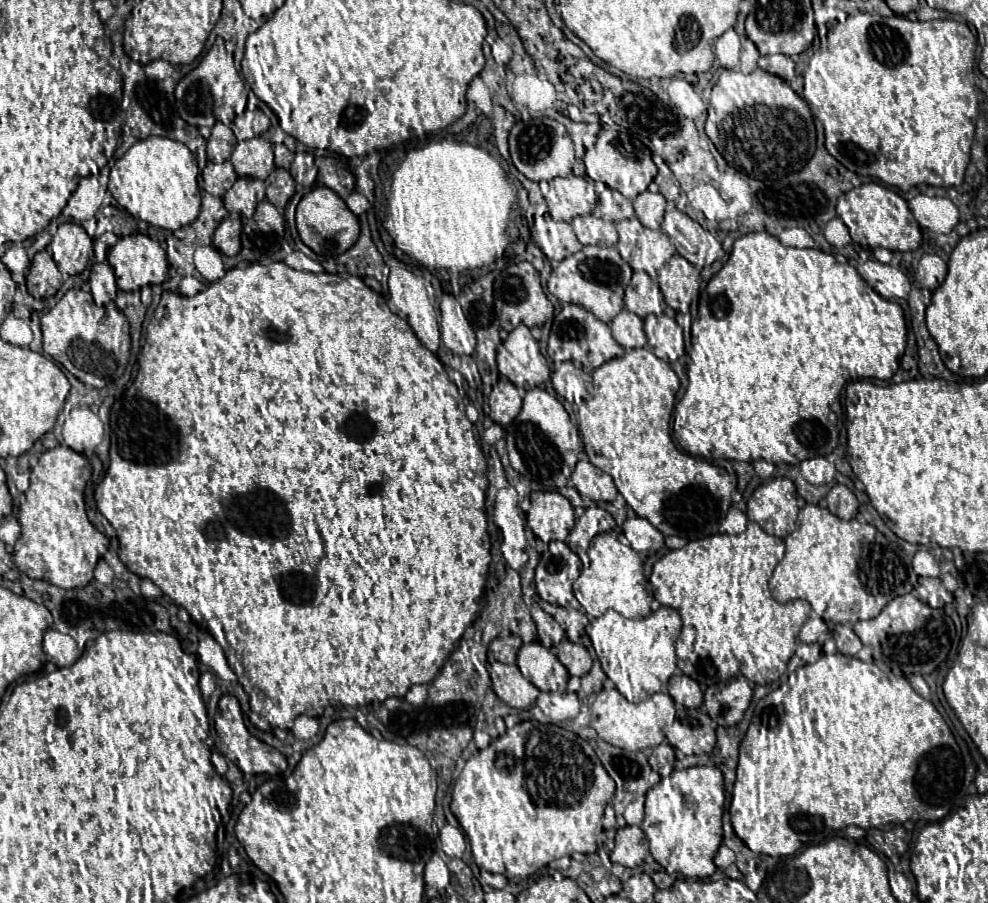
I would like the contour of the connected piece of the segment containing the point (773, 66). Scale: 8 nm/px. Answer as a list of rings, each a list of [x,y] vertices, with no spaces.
[[[765,55],[765,57],[759,59],[759,67],[763,71],[769,71],[773,75],[779,75],[785,81],[791,81],[795,77],[795,71],[793,71],[795,63],[787,55]]]

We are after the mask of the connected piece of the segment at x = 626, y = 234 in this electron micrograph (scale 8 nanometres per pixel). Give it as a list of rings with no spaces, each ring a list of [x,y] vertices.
[[[637,217],[623,219],[617,225],[617,249],[633,271],[645,271],[657,281],[657,271],[675,255],[675,245],[663,231],[651,231]]]

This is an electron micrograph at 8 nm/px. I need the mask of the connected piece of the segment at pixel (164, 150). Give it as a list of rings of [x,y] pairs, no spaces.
[[[151,135],[137,141],[111,169],[109,191],[135,219],[153,227],[177,231],[197,219],[201,193],[197,185],[199,167],[191,151],[173,139]]]

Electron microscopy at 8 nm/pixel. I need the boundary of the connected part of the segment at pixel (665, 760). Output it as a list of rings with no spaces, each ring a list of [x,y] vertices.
[[[661,743],[649,751],[649,765],[661,775],[667,777],[675,765],[675,753],[669,743]]]

